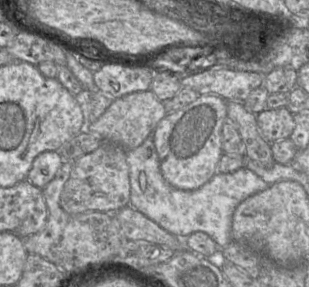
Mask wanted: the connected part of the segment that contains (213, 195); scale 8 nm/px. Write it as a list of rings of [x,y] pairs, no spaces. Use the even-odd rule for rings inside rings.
[[[153,132],[140,146],[126,151],[130,179],[129,205],[179,238],[187,238],[197,231],[205,232],[219,248],[233,241],[232,217],[236,207],[249,196],[270,186],[253,171],[242,167],[232,173],[216,172],[198,189],[181,190],[170,185],[161,173]]]

